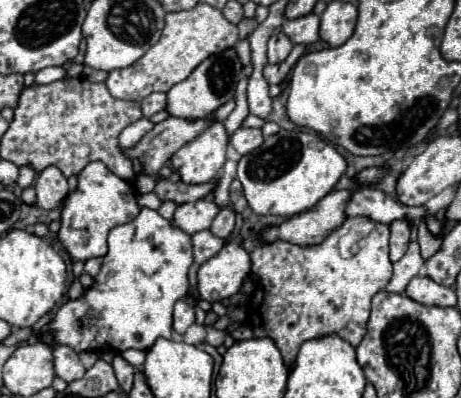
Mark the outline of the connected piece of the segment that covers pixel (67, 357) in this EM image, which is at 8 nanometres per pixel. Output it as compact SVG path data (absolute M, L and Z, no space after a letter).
M56 346L54 348L54 372L66 382L78 380L84 376L86 368L82 366L78 354L70 346Z

